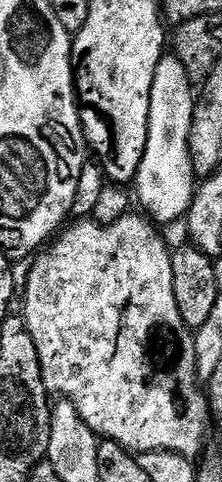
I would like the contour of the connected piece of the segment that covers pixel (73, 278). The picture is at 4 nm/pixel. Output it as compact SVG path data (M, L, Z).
M130 211L125 217L118 219L118 223L109 225L100 225L93 219L80 219L72 223L76 225L69 224L35 258L37 261L33 263L28 278L22 281L22 293L24 289L22 316L38 353L38 363L45 388L48 389L49 394L70 402L97 438L113 441L133 455L178 453L188 458L188 401L196 401L196 392L202 388L196 375L194 351L196 339L193 330L189 329L188 324L182 319L182 311L178 311L178 299L174 299L174 271L170 245L160 238L161 230L147 216L139 216L135 217L135 212Z

